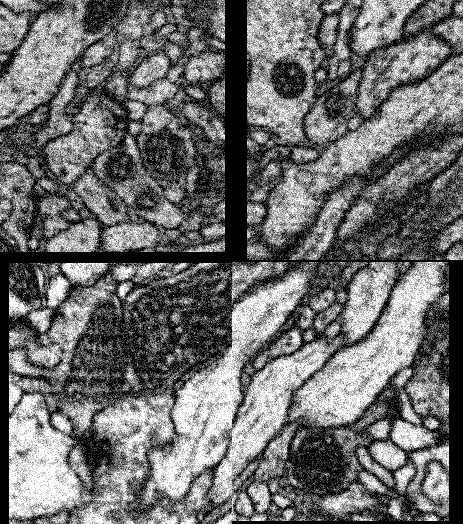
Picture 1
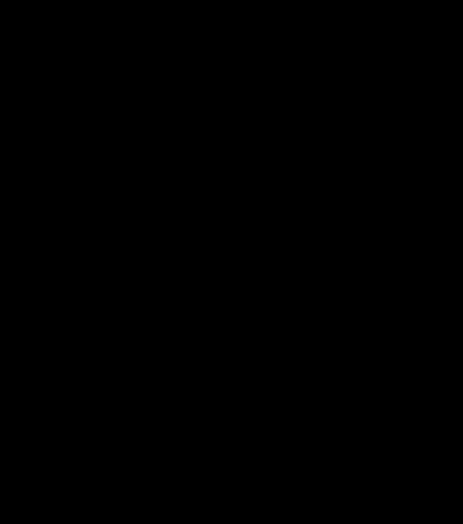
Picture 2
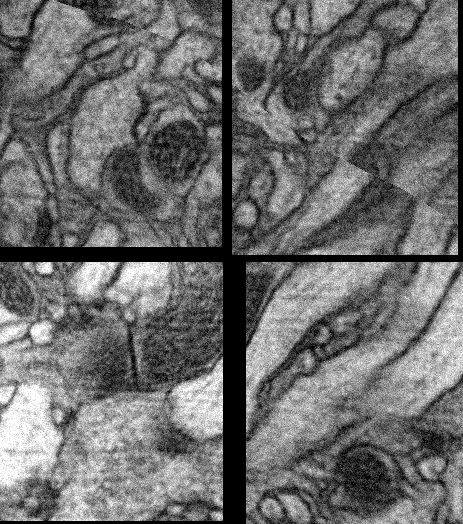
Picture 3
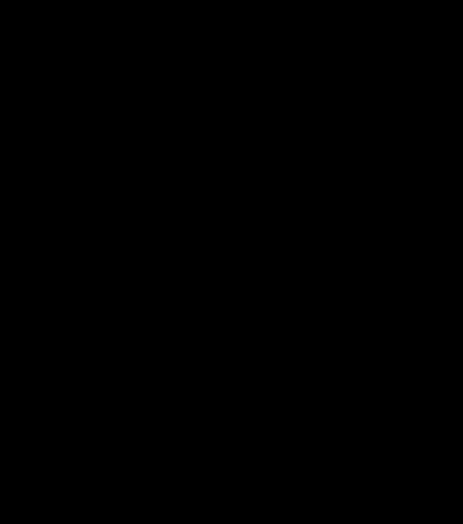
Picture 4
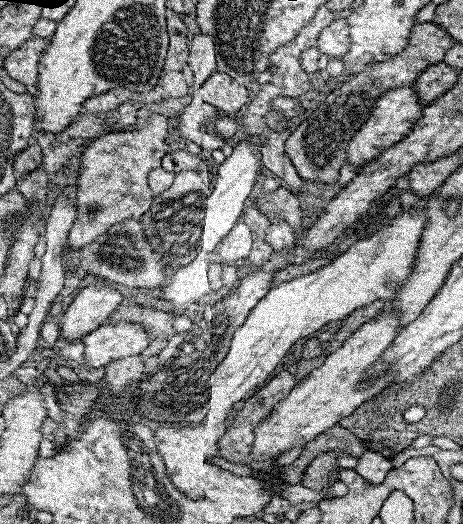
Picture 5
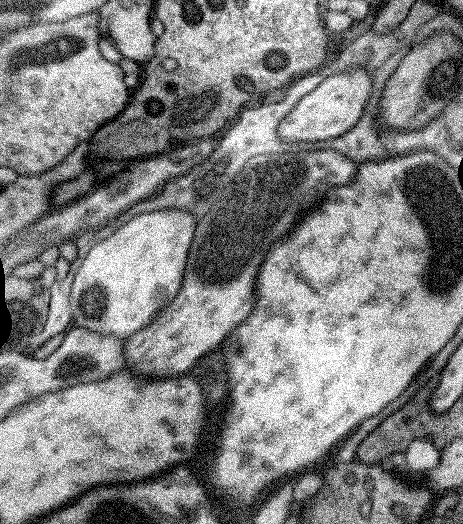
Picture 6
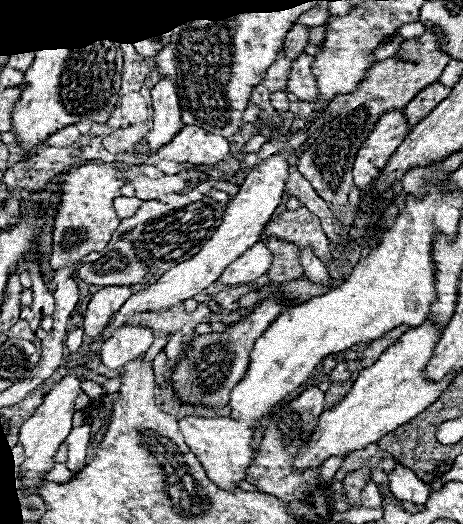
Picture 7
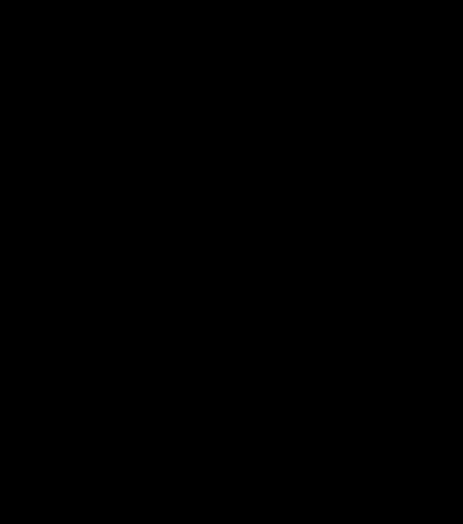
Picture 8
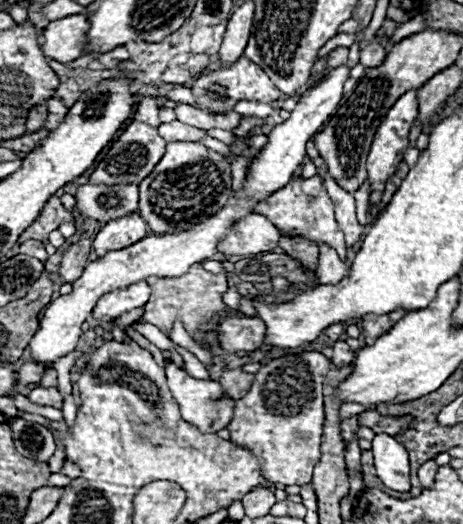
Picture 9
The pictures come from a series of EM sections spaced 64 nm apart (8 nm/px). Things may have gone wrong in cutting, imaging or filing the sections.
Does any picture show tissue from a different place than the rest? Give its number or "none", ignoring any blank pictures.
6

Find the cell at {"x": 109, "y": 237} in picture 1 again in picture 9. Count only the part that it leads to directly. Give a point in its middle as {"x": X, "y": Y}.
{"x": 113, "y": 305}

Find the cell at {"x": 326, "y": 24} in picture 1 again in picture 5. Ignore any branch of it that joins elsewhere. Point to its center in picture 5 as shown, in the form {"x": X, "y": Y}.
{"x": 309, "y": 58}

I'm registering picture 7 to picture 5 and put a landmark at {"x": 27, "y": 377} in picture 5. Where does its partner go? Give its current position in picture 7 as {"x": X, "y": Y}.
{"x": 49, "y": 396}

